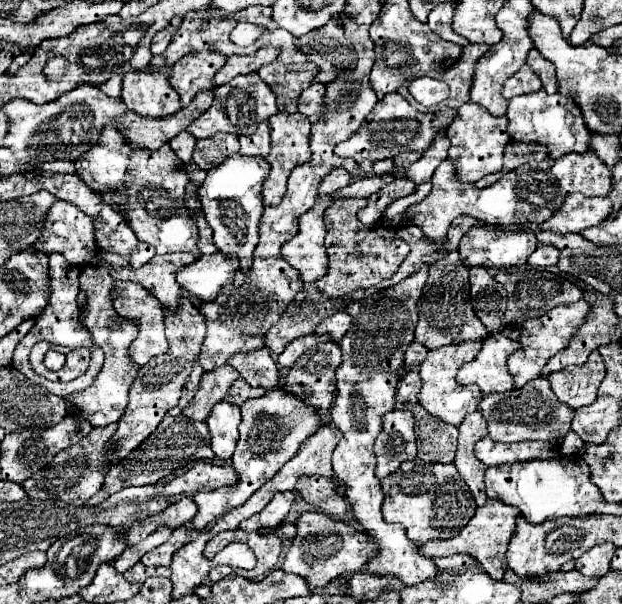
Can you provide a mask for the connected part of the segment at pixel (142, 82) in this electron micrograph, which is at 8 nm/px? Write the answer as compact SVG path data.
M129 72L127 76L123 76L121 100L127 104L127 108L143 118L165 118L181 110L179 94L167 84L167 76L163 76L161 72Z

